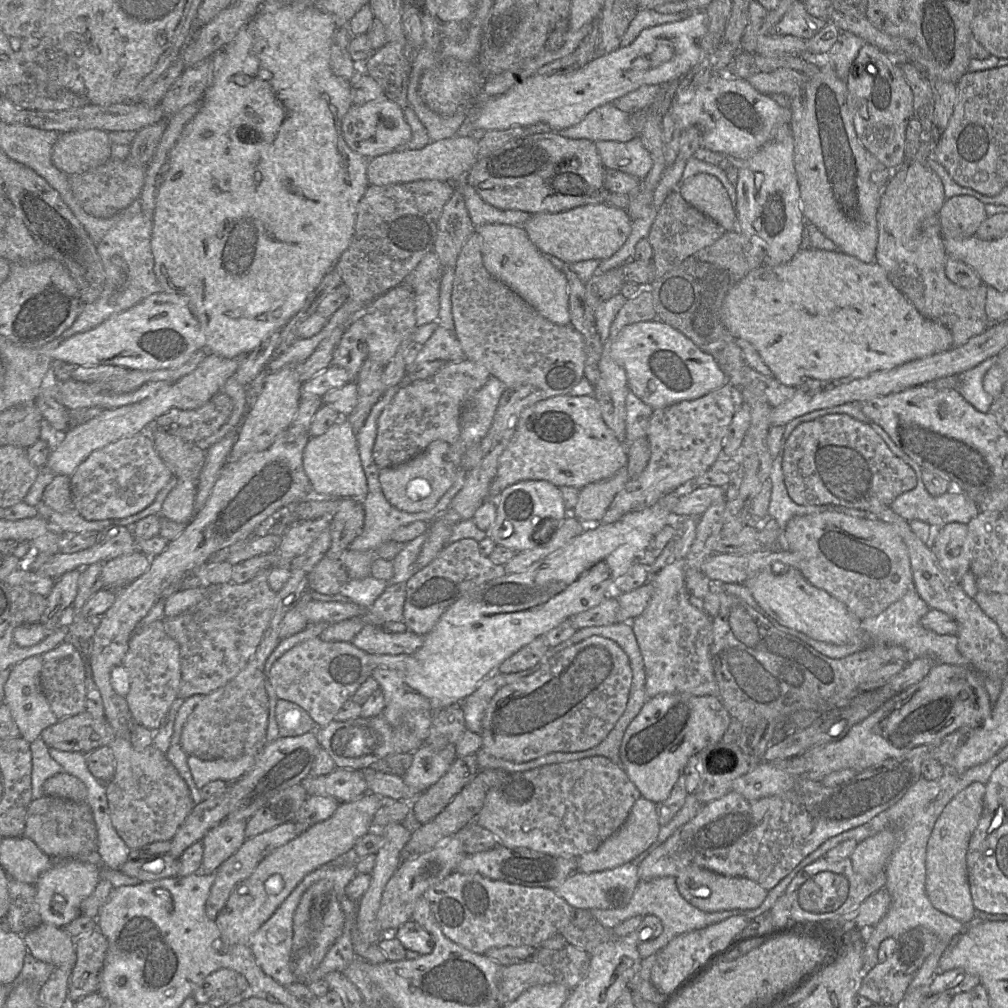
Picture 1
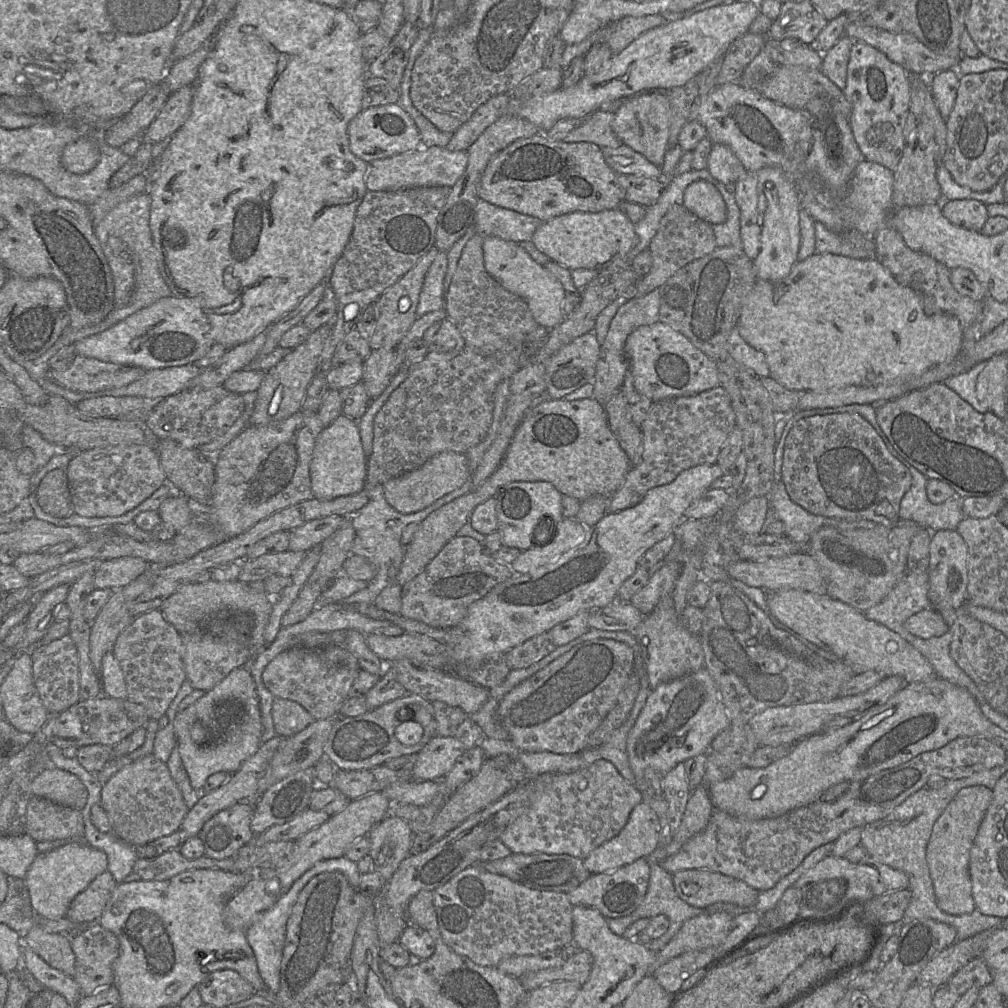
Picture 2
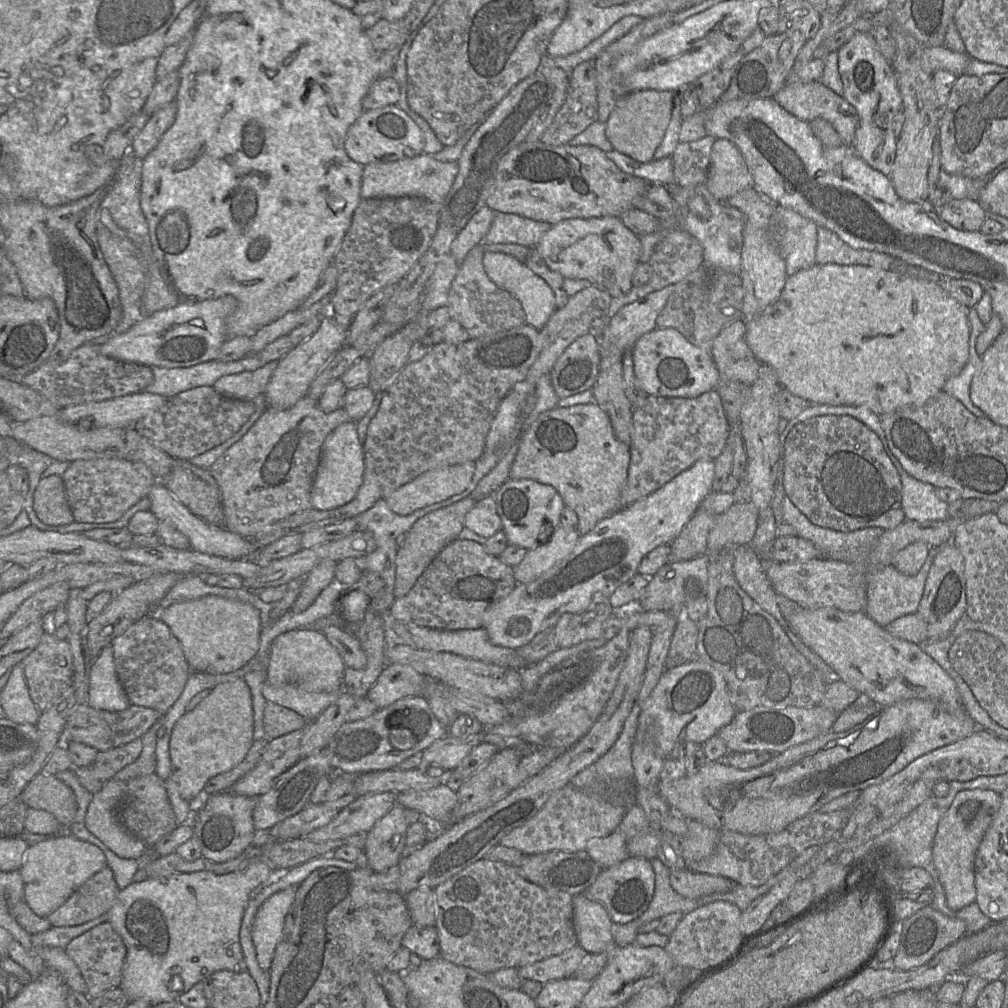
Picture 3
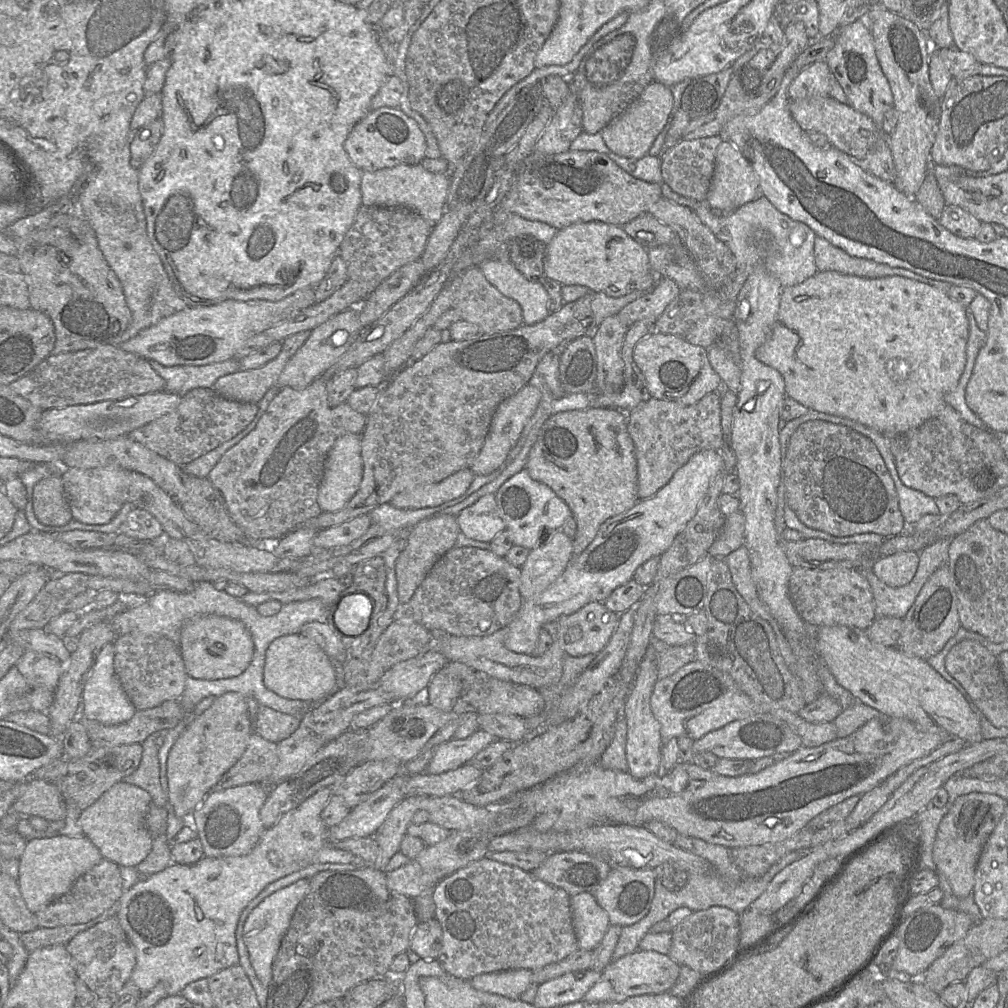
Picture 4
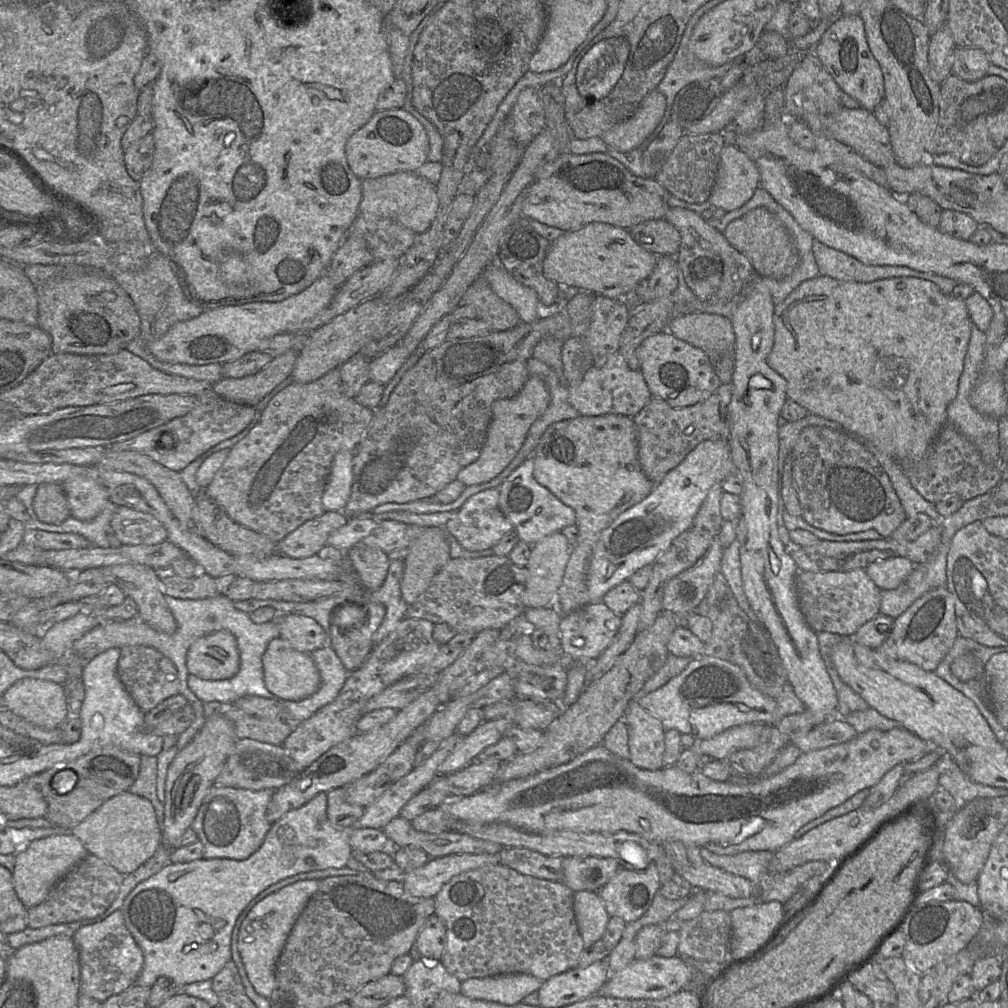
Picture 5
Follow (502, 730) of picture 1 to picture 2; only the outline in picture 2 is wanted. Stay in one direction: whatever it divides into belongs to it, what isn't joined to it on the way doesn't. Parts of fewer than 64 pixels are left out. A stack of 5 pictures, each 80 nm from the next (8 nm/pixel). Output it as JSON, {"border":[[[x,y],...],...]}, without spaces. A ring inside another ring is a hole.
{"border":[[[611,639],[583,642],[513,687],[498,703],[500,721],[509,739],[526,752],[576,753],[587,747],[589,736],[616,705],[618,696],[634,669],[634,652],[625,643]]]}

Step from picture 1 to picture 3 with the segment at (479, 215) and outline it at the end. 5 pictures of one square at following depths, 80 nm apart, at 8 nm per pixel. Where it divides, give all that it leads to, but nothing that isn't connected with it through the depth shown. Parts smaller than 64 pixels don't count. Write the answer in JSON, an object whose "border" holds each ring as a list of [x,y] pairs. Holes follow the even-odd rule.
{"border":[[[495,211],[483,243],[534,247],[551,227],[552,225],[547,222],[532,220],[514,213]]]}

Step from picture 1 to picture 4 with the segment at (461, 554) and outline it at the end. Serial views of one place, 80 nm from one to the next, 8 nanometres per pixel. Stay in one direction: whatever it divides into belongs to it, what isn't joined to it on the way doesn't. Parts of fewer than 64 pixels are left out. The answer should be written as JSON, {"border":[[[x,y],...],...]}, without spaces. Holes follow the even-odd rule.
{"border":[[[457,547],[448,550],[433,565],[408,602],[400,603],[394,621],[412,620],[428,630],[440,630],[456,636],[487,636],[507,626],[519,612],[523,598],[520,593],[521,568],[498,557],[490,550]]]}

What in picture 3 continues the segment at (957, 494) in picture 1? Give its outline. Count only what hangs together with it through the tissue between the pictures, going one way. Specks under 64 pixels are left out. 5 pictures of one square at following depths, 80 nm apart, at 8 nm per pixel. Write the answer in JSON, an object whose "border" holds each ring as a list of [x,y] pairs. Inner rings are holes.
{"border":[[[880,440],[901,479],[901,503],[906,520],[917,522],[947,520],[949,505],[937,497],[935,487],[910,476],[895,455],[886,448],[883,440]]]}

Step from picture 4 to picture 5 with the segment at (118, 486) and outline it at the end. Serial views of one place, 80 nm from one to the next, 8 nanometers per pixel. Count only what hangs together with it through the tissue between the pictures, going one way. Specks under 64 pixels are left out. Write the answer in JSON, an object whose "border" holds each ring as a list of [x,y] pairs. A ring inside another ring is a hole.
{"border":[[[74,476],[63,483],[71,515],[82,521],[91,521],[109,502],[106,488],[98,481]]]}

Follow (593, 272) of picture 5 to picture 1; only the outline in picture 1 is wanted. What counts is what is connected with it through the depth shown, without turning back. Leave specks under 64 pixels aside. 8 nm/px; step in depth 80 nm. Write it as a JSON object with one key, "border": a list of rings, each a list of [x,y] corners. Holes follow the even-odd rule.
{"border":[[[607,203],[587,204],[558,213],[535,213],[524,225],[531,242],[543,253],[573,264],[575,262],[605,260],[616,253],[626,242],[632,219],[627,210]]]}

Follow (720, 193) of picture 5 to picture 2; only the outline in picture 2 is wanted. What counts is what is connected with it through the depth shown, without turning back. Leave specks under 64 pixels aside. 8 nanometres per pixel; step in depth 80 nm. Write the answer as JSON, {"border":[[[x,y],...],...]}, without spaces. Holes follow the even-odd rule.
{"border":[[[713,144],[707,167],[717,181],[732,186],[747,172],[733,151],[724,144]]]}

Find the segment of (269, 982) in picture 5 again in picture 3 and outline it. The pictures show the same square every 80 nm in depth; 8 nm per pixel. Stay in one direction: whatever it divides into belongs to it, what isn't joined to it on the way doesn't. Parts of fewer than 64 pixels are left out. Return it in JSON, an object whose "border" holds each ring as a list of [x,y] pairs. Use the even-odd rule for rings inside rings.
{"border":[[[299,885],[271,895],[259,907],[252,925],[252,940],[260,967],[269,971],[284,931],[286,916],[295,900]]]}

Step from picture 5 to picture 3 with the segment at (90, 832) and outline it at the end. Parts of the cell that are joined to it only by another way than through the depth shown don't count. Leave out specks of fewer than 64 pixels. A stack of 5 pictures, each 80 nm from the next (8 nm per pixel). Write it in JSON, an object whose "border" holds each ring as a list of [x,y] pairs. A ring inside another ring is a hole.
{"border":[[[111,779],[94,794],[85,815],[86,828],[117,856],[139,859],[147,845],[130,834],[117,816],[120,801],[127,791],[127,782]]]}

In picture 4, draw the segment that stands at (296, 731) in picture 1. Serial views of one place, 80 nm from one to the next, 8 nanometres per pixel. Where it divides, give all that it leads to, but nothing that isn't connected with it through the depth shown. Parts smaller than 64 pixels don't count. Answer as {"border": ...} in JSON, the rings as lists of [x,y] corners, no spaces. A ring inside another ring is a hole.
{"border":[[[260,706],[254,723],[254,733],[278,744],[297,730],[301,717]]]}

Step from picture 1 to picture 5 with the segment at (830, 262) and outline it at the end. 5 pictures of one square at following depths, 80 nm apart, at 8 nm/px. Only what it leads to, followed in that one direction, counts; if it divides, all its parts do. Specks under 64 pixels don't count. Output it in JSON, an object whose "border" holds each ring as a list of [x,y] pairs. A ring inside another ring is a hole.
{"border":[[[817,275],[812,279],[802,282],[796,289],[794,289],[787,296],[787,298],[784,301],[782,301],[775,307],[774,345],[770,354],[767,357],[767,363],[772,369],[774,369],[779,375],[781,375],[787,381],[788,399],[791,399],[794,402],[798,403],[800,406],[806,408],[810,414],[815,414],[828,420],[832,420],[839,423],[842,428],[842,431],[845,431],[850,436],[860,436],[863,440],[873,445],[881,452],[884,452],[887,455],[889,455],[901,466],[903,470],[903,468],[910,467],[911,464],[919,461],[925,455],[932,442],[938,436],[943,426],[947,423],[947,408],[958,393],[959,380],[964,369],[964,361],[968,351],[971,333],[972,333],[972,324],[966,302],[963,300],[956,299],[951,294],[946,294],[942,292],[937,285],[927,280],[914,277],[893,277],[886,279],[879,279],[869,283],[858,283],[858,282],[845,282],[833,279],[828,276]]]}

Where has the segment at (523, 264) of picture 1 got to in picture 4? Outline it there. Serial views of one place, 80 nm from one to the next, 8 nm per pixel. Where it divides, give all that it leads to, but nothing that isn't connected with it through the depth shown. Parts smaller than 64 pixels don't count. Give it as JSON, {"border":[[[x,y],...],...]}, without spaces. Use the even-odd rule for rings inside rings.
{"border":[[[492,258],[479,267],[489,283],[520,304],[524,324],[537,324],[550,314],[549,295],[543,285],[527,280],[509,260]]]}

